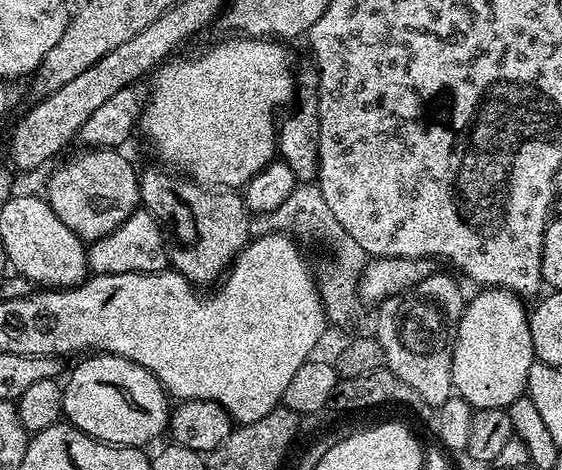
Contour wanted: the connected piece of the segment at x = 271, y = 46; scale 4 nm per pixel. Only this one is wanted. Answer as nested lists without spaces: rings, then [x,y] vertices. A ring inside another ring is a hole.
[[[239,35],[227,39],[229,41],[210,46],[196,58],[165,60],[151,74],[152,90],[147,90],[138,129],[144,132],[145,139],[165,161],[165,166],[179,171],[198,185],[236,191],[247,185],[254,175],[258,175],[258,171],[266,168],[277,156],[278,129],[274,117],[272,121],[272,112],[293,100],[294,72],[291,69],[292,61],[279,40],[249,39]]]

